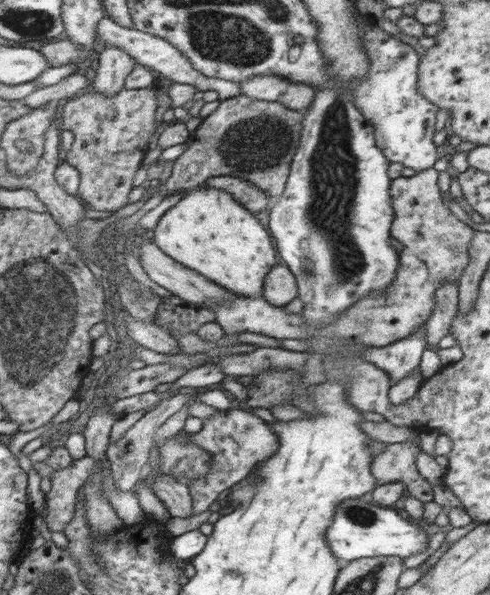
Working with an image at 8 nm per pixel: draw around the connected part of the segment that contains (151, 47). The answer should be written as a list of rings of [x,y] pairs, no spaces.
[[[105,16],[100,21],[97,36],[99,37],[99,40],[104,42],[106,47],[123,48],[129,55],[135,57],[137,65],[149,67],[155,74],[169,78],[169,80],[172,80],[174,83],[191,84],[192,86],[196,86],[196,88],[202,92],[206,90],[217,92],[218,101],[239,94],[239,83],[204,75],[204,73],[195,69],[190,58],[183,52],[180,52],[180,49],[176,48],[176,45],[173,45],[168,42],[168,40],[160,38],[159,36],[144,32],[138,27],[126,28],[123,25],[117,24],[117,22],[110,17]]]

